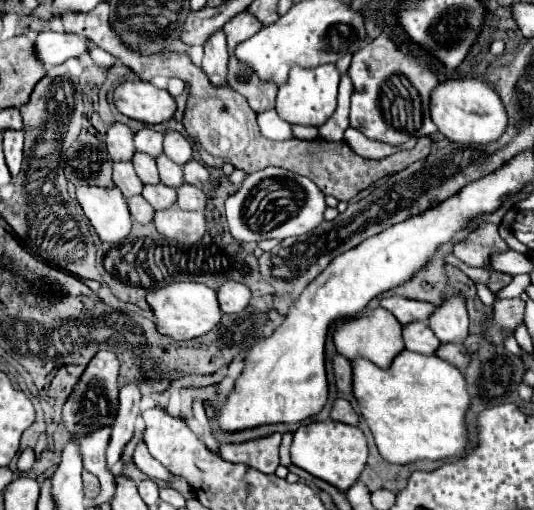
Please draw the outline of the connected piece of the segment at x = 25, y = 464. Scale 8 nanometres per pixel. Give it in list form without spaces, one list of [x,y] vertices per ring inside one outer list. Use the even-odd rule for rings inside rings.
[[[26,449],[20,455],[20,463],[16,465],[16,469],[18,469],[18,473],[28,473],[32,469],[32,465],[34,465],[34,453],[30,449]]]

